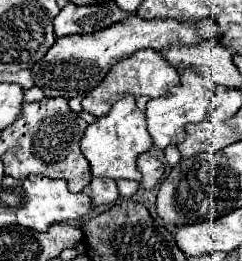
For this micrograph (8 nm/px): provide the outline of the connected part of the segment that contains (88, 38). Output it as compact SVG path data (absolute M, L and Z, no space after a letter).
M131 16L129 20L123 20L121 24L113 24L109 30L101 30L95 34L75 34L75 36L63 36L57 38L53 48L49 48L49 56L41 60L41 64L33 66L33 82L43 90L45 96L63 96L63 98L75 98L85 96L91 92L109 72L109 68L123 60L125 56L135 54L143 48L163 50L171 44L195 44L199 38L207 38L217 42L219 32L217 24L213 24L213 18L201 20L201 24L177 24L169 20L143 20L139 16Z

